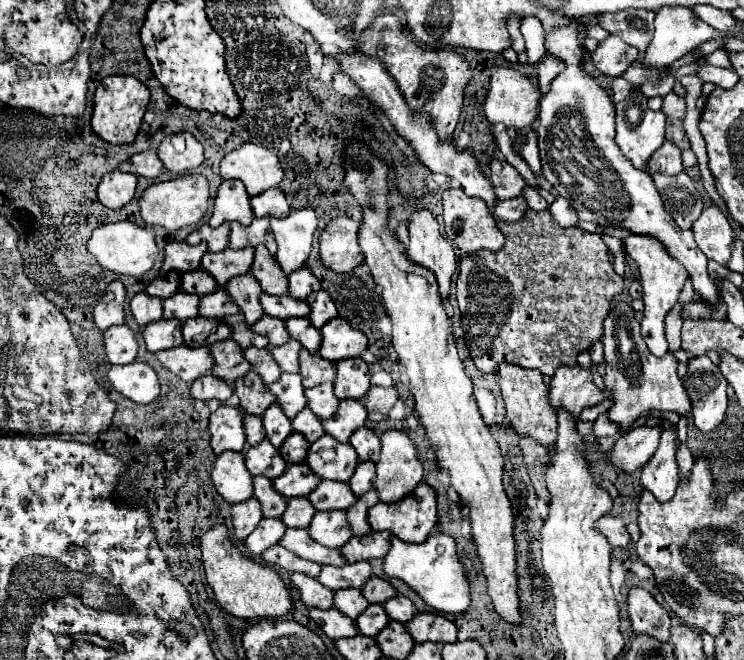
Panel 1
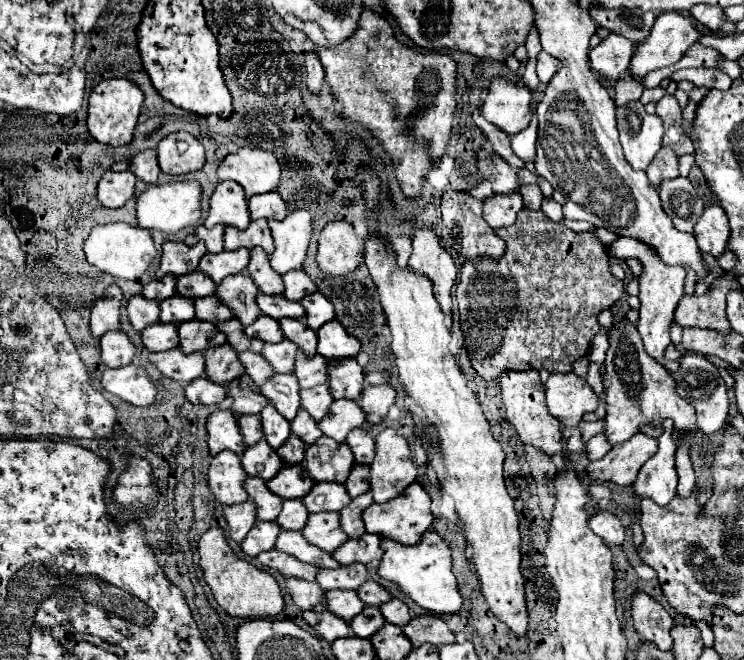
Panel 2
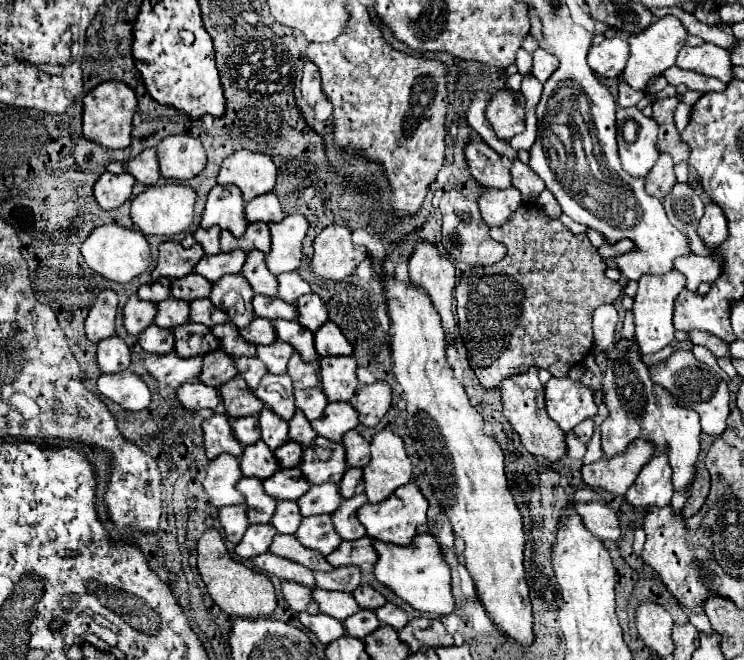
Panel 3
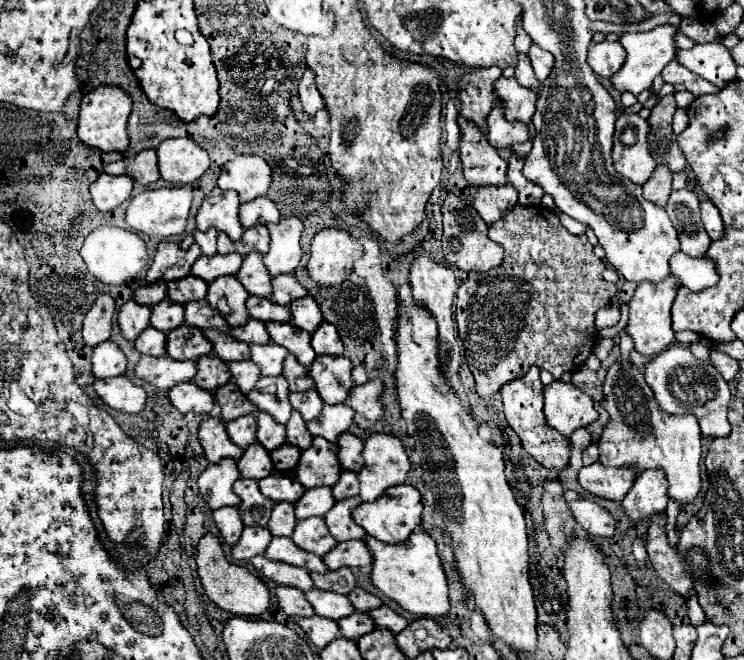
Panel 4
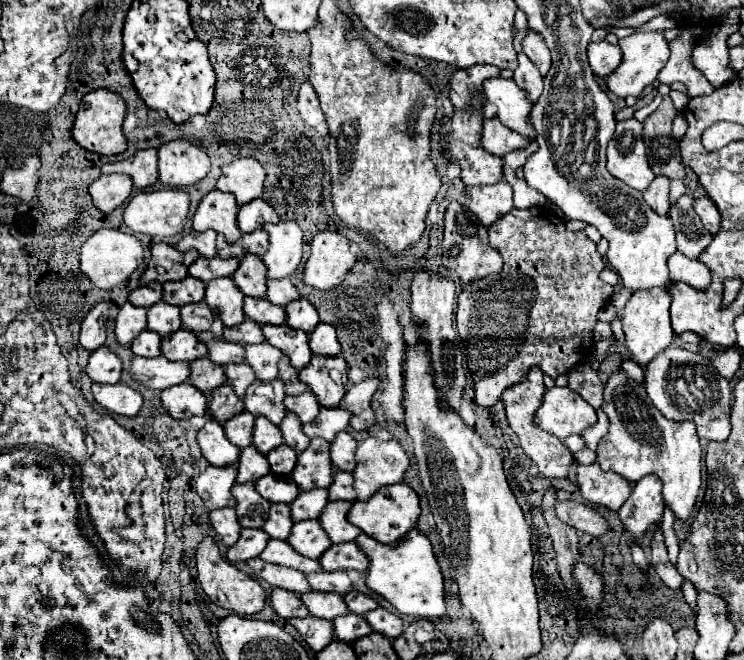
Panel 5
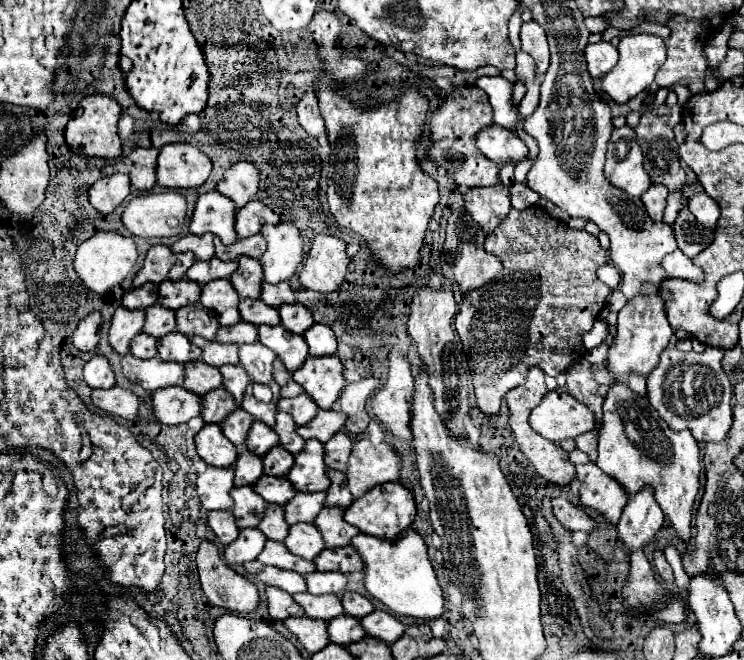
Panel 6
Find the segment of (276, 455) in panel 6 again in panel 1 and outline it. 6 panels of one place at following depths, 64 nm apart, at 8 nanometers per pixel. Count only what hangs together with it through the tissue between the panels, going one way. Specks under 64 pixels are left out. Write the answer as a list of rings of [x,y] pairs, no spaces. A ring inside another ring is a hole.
[[[292,432],[284,444],[280,446],[280,454],[284,456],[284,460],[288,464],[296,464],[296,462],[306,462],[306,454],[308,454],[310,442],[300,434],[300,432]]]

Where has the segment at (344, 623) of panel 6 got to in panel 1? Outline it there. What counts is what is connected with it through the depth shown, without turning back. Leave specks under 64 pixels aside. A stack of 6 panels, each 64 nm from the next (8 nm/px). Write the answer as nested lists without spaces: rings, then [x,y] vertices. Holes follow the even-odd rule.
[[[370,604],[358,618],[356,618],[356,626],[360,630],[360,634],[364,636],[378,636],[384,626],[388,624],[388,614],[384,612],[384,606],[380,604]]]

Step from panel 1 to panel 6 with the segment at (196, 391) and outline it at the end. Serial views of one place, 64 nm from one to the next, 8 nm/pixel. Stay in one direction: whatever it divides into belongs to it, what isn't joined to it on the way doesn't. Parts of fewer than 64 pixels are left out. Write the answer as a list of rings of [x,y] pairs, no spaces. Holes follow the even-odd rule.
[[[168,386],[152,392],[152,404],[154,416],[164,424],[180,424],[200,416],[200,398],[182,386]]]

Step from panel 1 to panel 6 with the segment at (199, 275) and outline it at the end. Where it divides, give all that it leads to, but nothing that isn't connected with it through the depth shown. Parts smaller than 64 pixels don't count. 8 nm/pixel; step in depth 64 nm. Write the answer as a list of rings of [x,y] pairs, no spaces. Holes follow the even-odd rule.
[[[178,280],[178,282],[162,282],[158,284],[158,304],[166,308],[178,310],[188,304],[196,304],[200,300],[200,284],[192,280]]]

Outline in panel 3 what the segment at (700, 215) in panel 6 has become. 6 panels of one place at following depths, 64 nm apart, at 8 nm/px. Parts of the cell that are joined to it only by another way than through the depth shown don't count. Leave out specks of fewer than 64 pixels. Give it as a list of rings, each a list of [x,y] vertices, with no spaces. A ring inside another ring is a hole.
[[[706,204],[706,212],[698,224],[698,234],[706,248],[710,248],[712,252],[716,252],[716,248],[726,240],[728,236],[726,216],[716,204]]]

